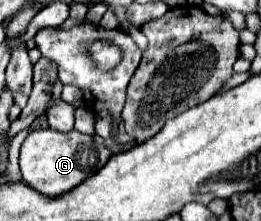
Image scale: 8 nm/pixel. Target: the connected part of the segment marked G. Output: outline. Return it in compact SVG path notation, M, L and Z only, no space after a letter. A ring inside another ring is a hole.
M46 127L46 129L36 129L26 137L20 149L18 163L20 163L20 173L26 185L34 187L36 191L48 197L56 197L70 191L78 183L82 183L86 177L102 169L106 161L110 159L110 155L112 153L104 145L96 143L92 135L84 135L76 129L68 133L60 133L56 129Z

